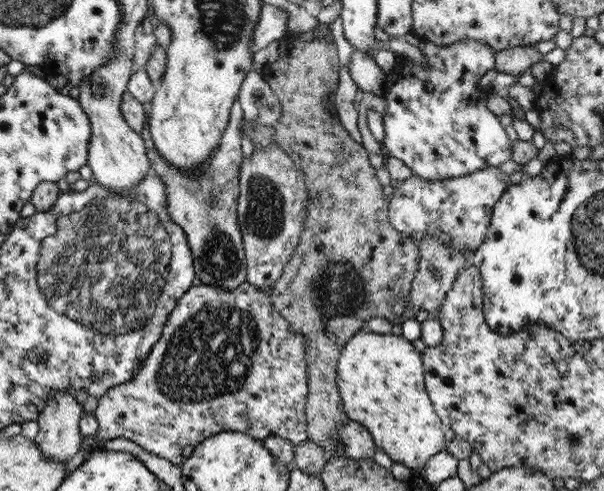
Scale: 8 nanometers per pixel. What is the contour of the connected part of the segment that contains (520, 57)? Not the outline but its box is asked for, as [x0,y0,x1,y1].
[494,46,544,76]

